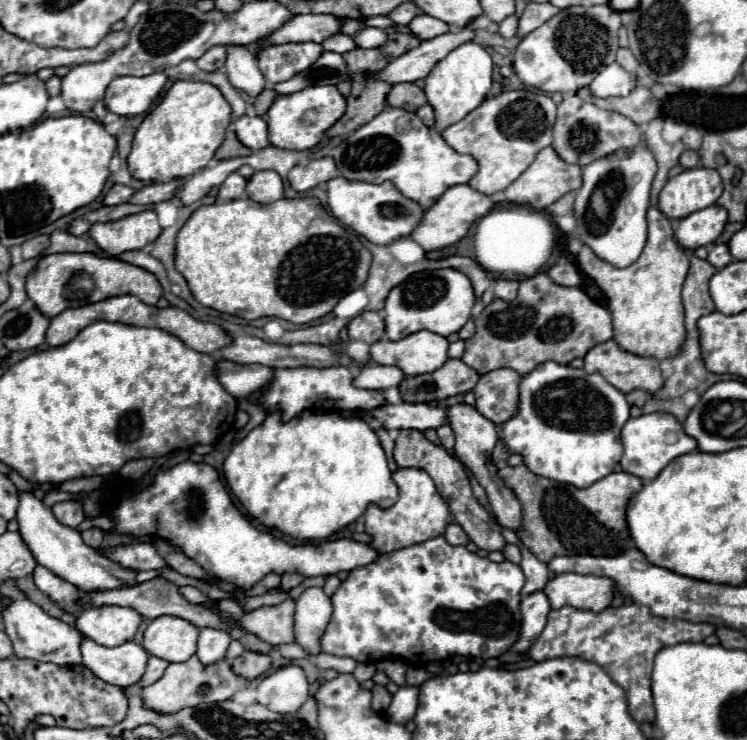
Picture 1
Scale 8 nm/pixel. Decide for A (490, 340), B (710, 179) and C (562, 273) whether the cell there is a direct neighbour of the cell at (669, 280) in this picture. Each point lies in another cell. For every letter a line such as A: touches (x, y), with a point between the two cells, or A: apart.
A: touches (611, 320)
B: touches (665, 215)
C: touches (579, 269)

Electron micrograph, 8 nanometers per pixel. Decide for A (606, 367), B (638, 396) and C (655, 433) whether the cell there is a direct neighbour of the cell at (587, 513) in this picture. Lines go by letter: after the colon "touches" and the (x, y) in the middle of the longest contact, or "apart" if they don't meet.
A: apart
B: apart
C: touches (634, 474)

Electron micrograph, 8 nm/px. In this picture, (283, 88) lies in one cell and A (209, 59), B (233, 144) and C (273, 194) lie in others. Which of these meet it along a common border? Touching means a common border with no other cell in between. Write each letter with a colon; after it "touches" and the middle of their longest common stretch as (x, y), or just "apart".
A: apart
B: apart
C: apart

